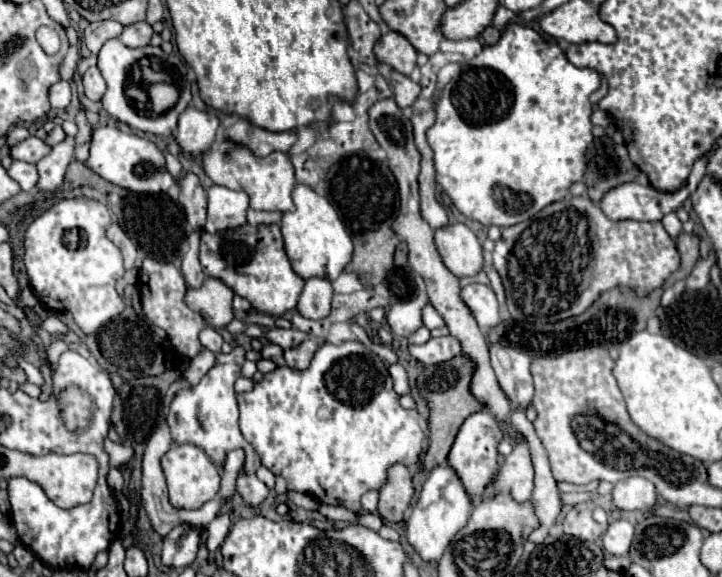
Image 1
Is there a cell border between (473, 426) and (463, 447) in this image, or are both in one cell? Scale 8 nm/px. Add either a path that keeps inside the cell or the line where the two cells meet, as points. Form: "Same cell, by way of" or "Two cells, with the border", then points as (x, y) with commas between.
Same cell, by way of (468, 437)

